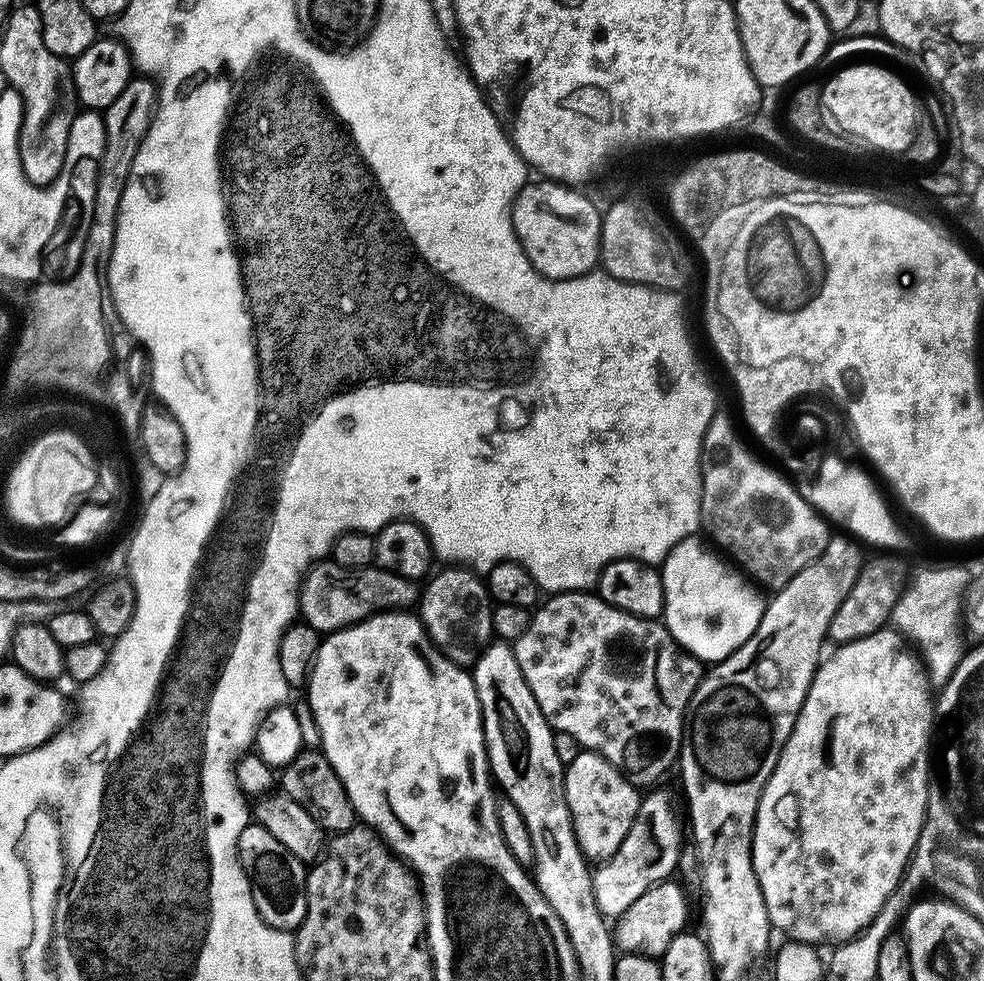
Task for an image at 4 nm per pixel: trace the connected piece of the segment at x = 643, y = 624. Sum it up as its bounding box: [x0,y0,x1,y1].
[514,590,702,786]

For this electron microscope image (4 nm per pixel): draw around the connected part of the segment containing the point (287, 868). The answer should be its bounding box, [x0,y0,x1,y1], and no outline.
[236,822,308,933]

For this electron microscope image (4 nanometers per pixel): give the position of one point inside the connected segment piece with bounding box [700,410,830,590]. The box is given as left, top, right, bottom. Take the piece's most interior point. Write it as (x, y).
(762, 520)

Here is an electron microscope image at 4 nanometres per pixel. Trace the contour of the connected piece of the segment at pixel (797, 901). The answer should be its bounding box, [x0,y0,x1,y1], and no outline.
[752,626,934,946]

